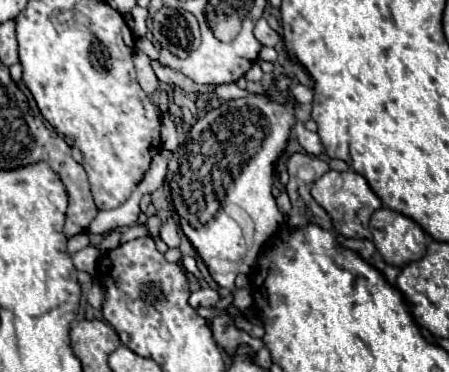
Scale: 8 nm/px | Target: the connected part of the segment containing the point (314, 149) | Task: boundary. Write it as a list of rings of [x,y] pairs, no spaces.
[[[296,121],[296,125],[294,125],[294,135],[296,135],[298,143],[304,147],[306,153],[310,153],[310,155],[322,155],[324,153],[318,135],[312,133],[312,131],[308,131],[300,121]]]

